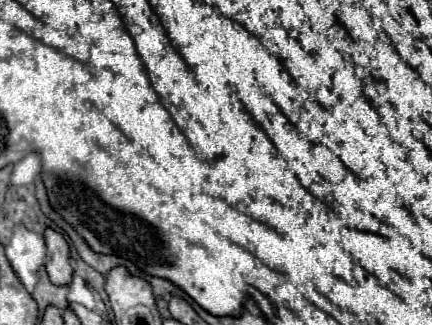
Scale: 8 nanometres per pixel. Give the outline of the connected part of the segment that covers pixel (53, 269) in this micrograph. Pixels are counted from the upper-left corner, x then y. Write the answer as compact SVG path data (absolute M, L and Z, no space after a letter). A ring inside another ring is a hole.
M52 229L44 233L48 247L48 263L46 273L54 285L70 285L72 283L72 267L70 267L70 249L64 237Z

